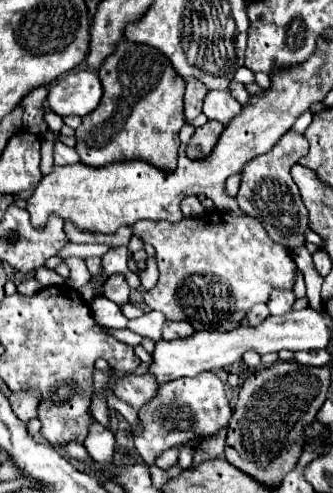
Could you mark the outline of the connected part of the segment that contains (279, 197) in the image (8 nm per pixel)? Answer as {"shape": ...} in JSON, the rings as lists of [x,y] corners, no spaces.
{"shape":[[[289,129],[275,143],[275,147],[271,151],[251,159],[241,171],[241,189],[237,195],[241,209],[247,215],[261,221],[261,225],[267,229],[269,237],[287,249],[305,245],[303,231],[307,229],[307,209],[301,201],[301,195],[295,187],[295,181],[291,179],[289,171],[303,155],[307,155],[307,149],[309,149],[307,139],[301,133],[297,133],[295,129]]]}

